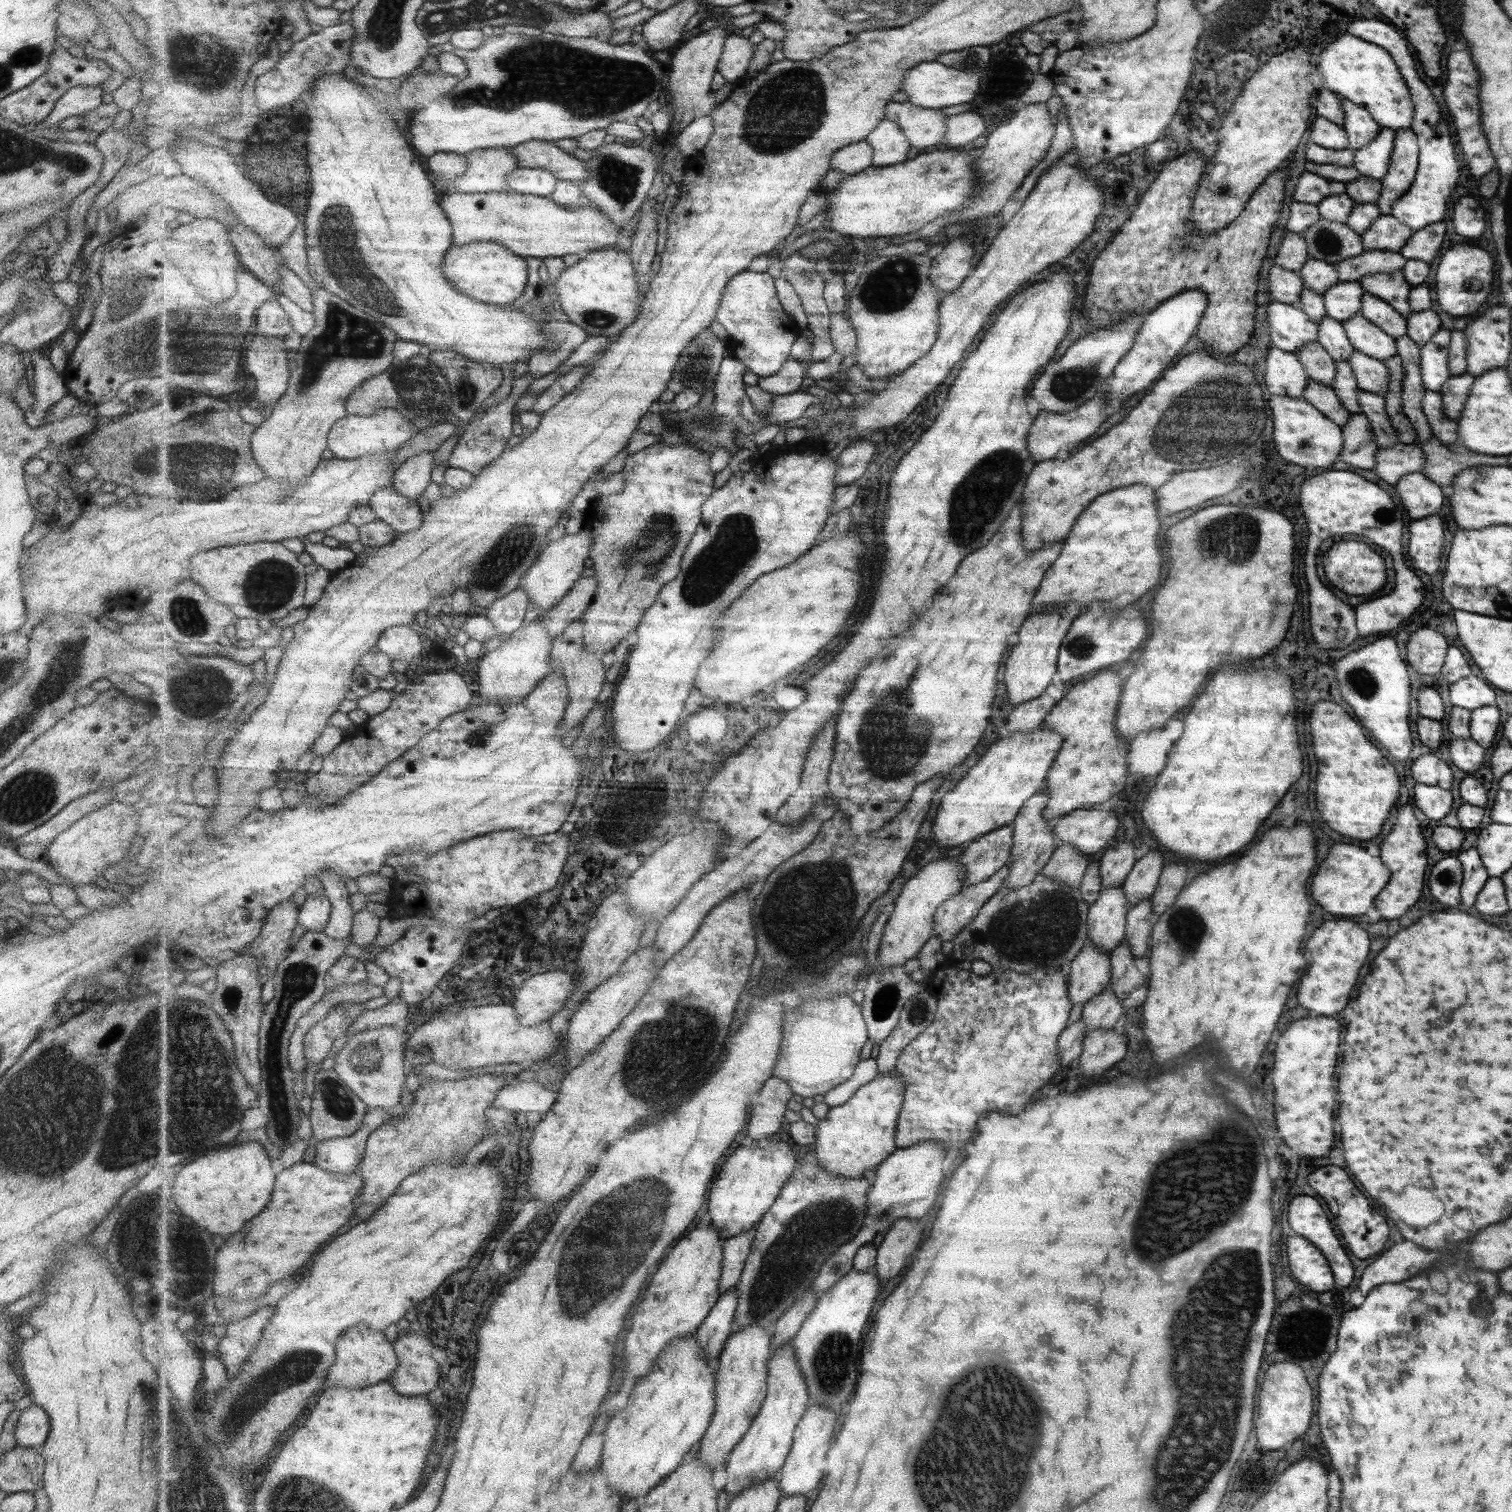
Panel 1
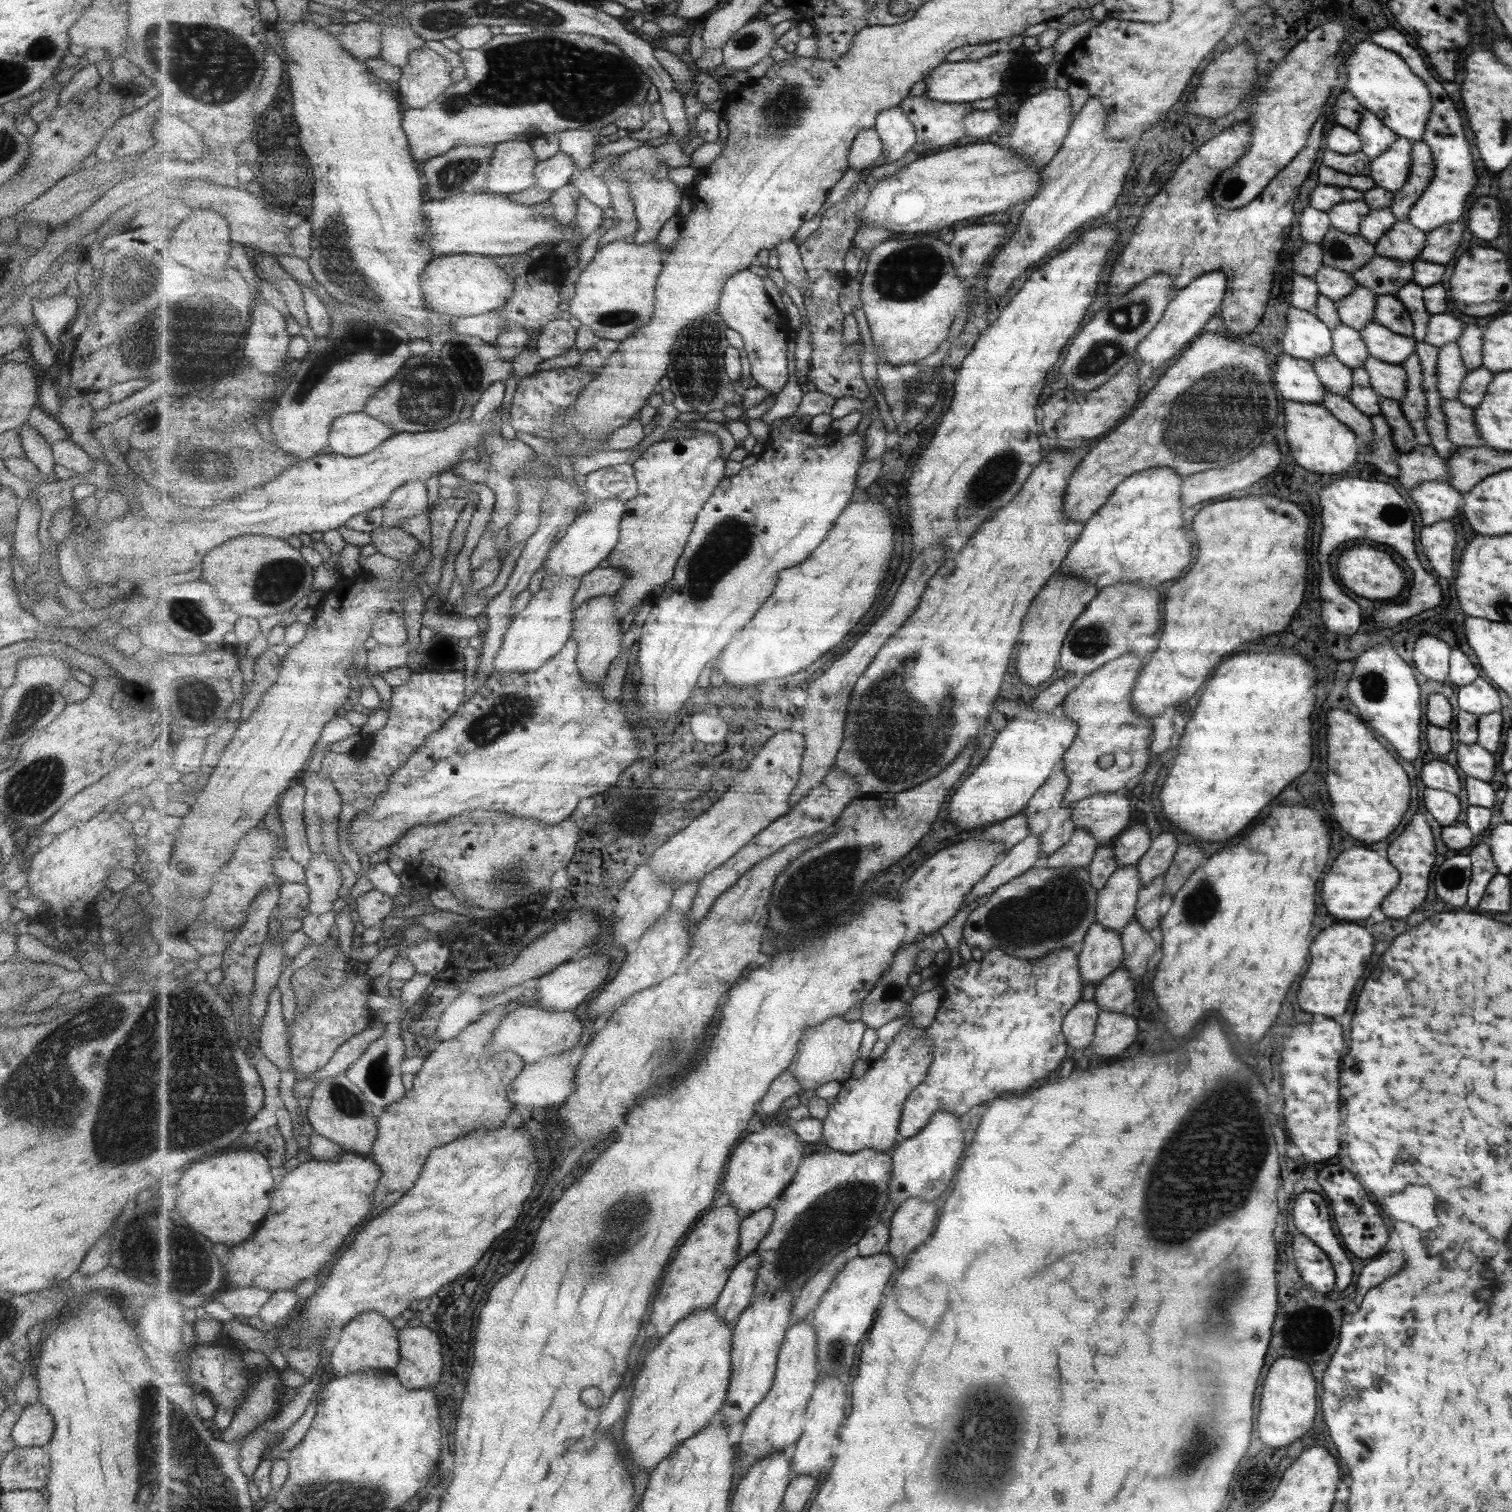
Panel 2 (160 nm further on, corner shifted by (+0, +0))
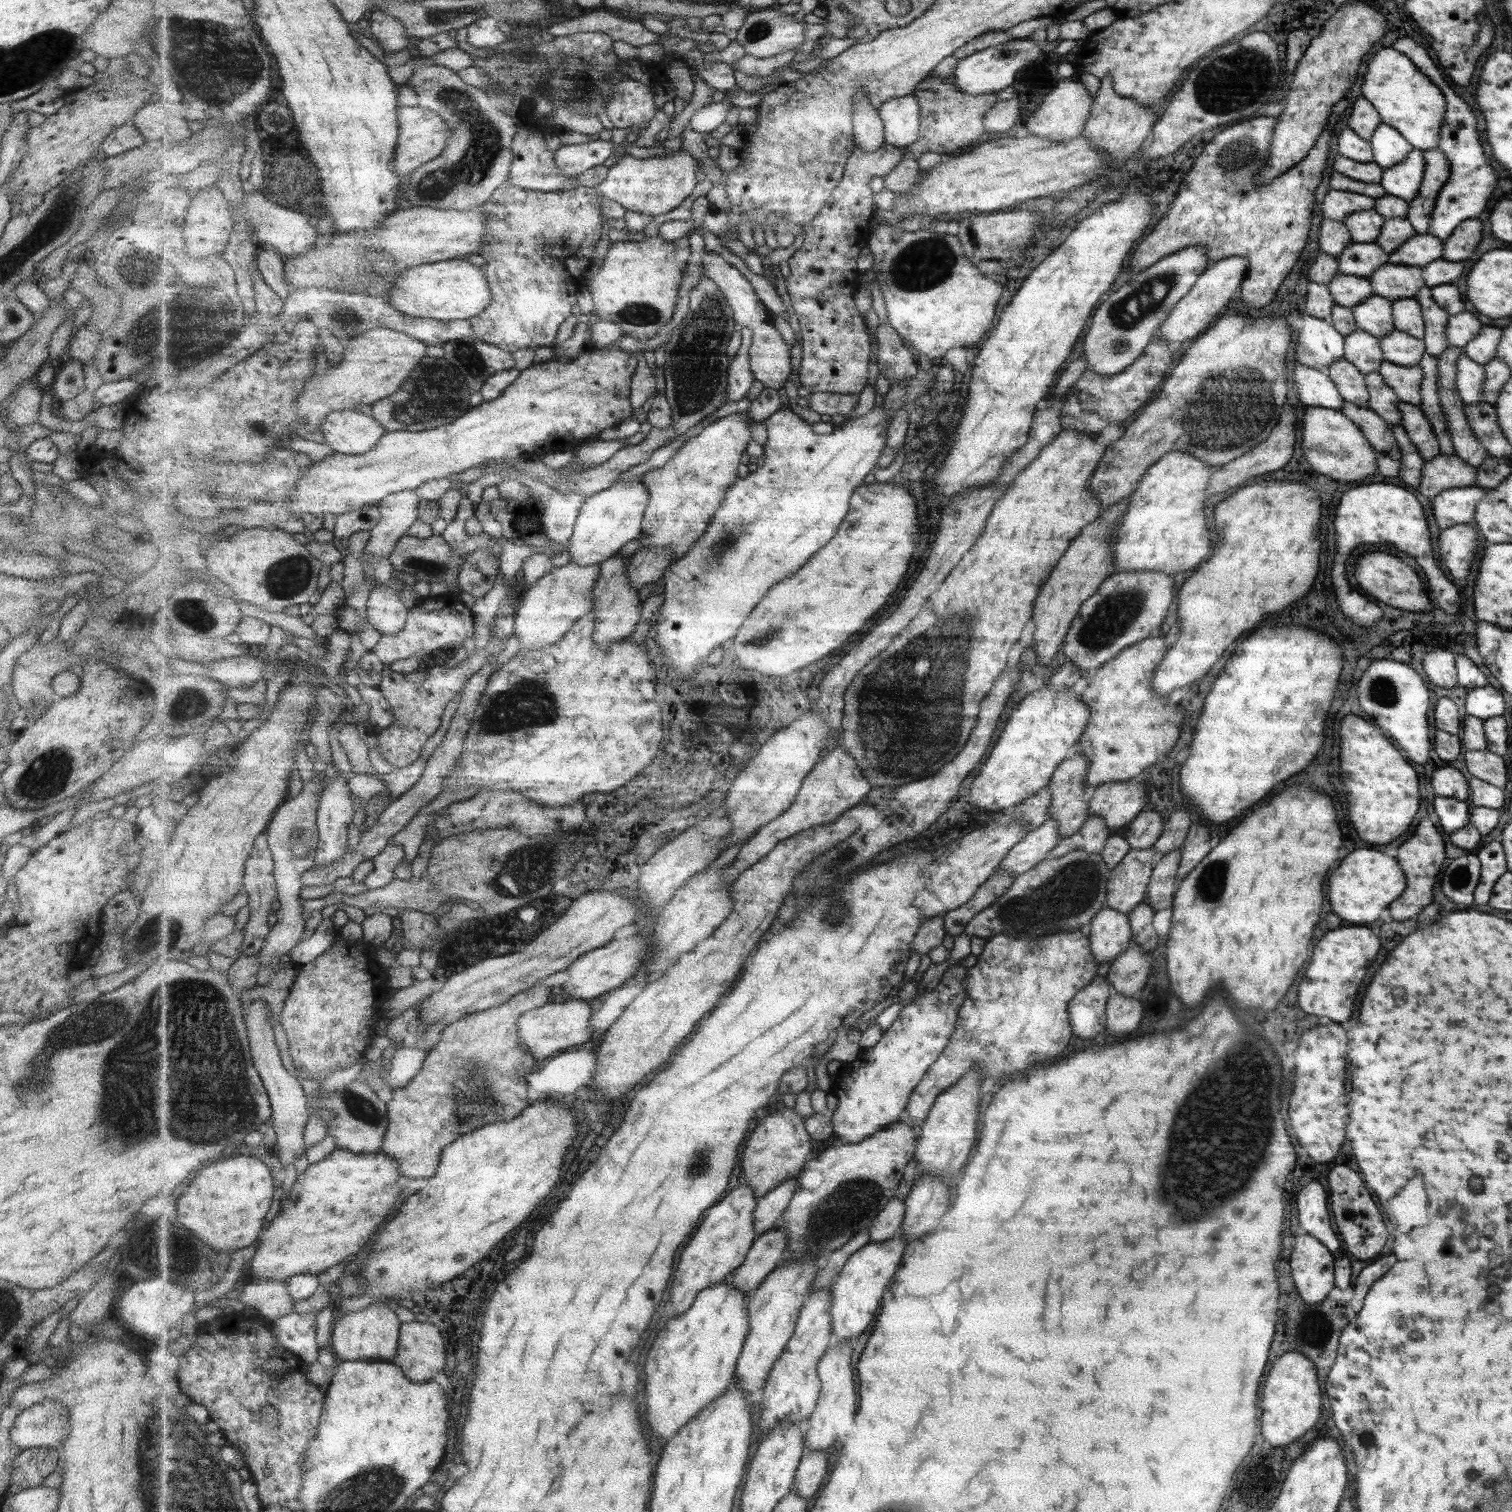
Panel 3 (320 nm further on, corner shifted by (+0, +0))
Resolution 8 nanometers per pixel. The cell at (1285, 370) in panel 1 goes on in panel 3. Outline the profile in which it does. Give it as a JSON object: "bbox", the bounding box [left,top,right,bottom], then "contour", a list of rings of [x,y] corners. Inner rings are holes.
{"bbox":[1292,363,1345,410],"contour":[[[1299,363],[1295,365],[1292,378],[1301,406],[1341,410],[1345,400],[1327,371],[1318,371],[1314,367],[1303,366]]]}

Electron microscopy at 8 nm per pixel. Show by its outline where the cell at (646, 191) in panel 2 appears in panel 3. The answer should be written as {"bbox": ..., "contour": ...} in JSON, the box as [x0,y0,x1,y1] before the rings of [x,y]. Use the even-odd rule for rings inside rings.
{"bbox":[470,149,700,352],"contour":[[[682,149],[670,155],[644,159],[626,154],[608,169],[607,178],[593,188],[576,186],[566,191],[537,192],[507,181],[499,186],[482,206],[486,212],[486,234],[478,262],[488,280],[493,302],[485,312],[470,319],[475,338],[511,352],[525,348],[536,352],[541,347],[553,346],[561,325],[573,314],[573,306],[579,306],[579,288],[587,282],[587,274],[591,274],[595,248],[601,240],[599,227],[608,222],[603,205],[612,201],[624,206],[628,212],[647,216],[667,214],[695,192],[700,183],[697,181],[700,163]]]}

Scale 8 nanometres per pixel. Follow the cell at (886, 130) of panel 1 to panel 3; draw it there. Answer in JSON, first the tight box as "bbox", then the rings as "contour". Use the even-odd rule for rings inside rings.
{"bbox":[880,93,921,149],"contour":[[[911,93],[892,98],[880,106],[881,118],[886,125],[886,142],[905,149],[918,141],[921,124],[920,98]]]}

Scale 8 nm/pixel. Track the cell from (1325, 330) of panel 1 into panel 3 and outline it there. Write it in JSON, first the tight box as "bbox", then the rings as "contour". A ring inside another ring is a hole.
{"bbox":[1344,330,1384,373],"contour":[[[1357,330],[1344,337],[1344,359],[1362,373],[1377,373],[1384,361],[1380,340]]]}

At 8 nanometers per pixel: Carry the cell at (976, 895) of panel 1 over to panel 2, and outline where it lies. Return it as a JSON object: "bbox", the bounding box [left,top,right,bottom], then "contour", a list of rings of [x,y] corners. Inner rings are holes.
{"bbox":[964,835,1042,906],"contour":[[[1027,835],[1017,844],[1010,846],[994,863],[989,872],[974,885],[972,892],[964,898],[964,906],[974,900],[981,900],[990,895],[998,886],[1009,882],[1009,879],[1023,874],[1031,867],[1042,862],[1041,839],[1035,835]]]}

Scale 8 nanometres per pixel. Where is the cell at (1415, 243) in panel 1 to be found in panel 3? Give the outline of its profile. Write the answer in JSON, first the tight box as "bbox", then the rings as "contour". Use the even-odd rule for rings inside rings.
{"bbox":[1442,219,1483,262],"contour":[[[1479,219],[1463,221],[1457,229],[1454,229],[1451,237],[1443,240],[1442,258],[1451,262],[1467,260],[1477,248],[1481,240],[1481,232],[1483,232],[1483,224]]]}

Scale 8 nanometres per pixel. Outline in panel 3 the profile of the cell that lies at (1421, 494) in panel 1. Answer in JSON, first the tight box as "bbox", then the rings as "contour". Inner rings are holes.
{"bbox":[1431,486,1486,530],"contour":[[[1477,486],[1448,488],[1431,498],[1437,527],[1441,530],[1456,525],[1472,524],[1477,503],[1485,496],[1486,491]]]}

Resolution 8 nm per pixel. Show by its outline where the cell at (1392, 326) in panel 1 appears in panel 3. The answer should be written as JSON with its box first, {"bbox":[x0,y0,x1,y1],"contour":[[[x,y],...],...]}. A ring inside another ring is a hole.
{"bbox":[1392,298,1426,339],"contour":[[[1400,298],[1393,300],[1392,317],[1394,318],[1394,329],[1416,339],[1423,339],[1423,332],[1426,330],[1423,310],[1415,299]]]}

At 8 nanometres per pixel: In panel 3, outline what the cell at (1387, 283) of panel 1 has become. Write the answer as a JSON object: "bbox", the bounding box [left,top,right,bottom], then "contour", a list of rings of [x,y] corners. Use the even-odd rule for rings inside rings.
{"bbox":[1413,285,1450,356],"contour":[[[1425,285],[1418,290],[1418,294],[1414,294],[1413,299],[1420,304],[1423,310],[1426,330],[1423,332],[1422,341],[1426,345],[1425,353],[1439,356],[1442,350],[1447,350],[1450,346],[1447,336],[1445,336],[1449,315],[1437,306],[1431,296],[1431,289]]]}

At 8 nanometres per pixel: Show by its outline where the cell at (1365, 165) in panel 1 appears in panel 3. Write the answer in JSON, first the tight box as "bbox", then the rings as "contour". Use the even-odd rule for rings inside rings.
{"bbox":[1379,148,1423,202],"contour":[[[1413,148],[1399,164],[1382,169],[1379,186],[1383,188],[1385,194],[1401,198],[1405,202],[1411,202],[1419,193],[1423,171],[1423,151]]]}

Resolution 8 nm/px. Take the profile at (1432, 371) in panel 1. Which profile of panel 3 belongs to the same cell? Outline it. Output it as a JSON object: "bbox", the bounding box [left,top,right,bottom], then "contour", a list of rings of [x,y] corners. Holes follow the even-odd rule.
{"bbox":[1456,353,1484,404],"contour":[[[1465,353],[1456,362],[1456,389],[1464,404],[1481,402],[1484,365],[1472,361]]]}

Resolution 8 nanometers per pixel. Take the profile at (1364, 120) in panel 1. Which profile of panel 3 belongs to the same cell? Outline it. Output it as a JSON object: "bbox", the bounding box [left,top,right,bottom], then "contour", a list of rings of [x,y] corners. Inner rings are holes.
{"bbox":[1371,122,1413,168],"contour":[[[1379,122],[1371,135],[1373,162],[1383,168],[1391,168],[1399,164],[1410,154],[1413,147],[1392,126]]]}

